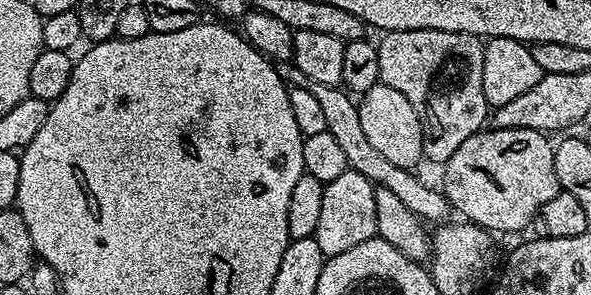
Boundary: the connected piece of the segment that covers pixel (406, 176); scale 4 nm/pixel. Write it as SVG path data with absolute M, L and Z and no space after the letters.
M280 61L277 69L284 82L291 86L309 88L309 92L313 92L313 96L317 96L317 100L321 100L321 109L323 109L325 115L327 130L336 137L341 149L345 151L345 160L350 169L361 172L361 176L365 176L378 186L389 188L389 192L395 193L404 202L405 208L412 210L418 218L428 221L431 219L433 220L432 223L439 224L448 217L449 203L447 197L443 195L442 189L435 187L434 190L429 183L422 182L415 175L416 171L414 169L406 170L389 160L385 160L385 156L381 156L381 152L377 152L377 148L373 148L372 142L365 137L365 132L361 128L361 116L359 115L356 99L346 89L321 84L317 80L305 76L305 72L298 70L294 61Z

